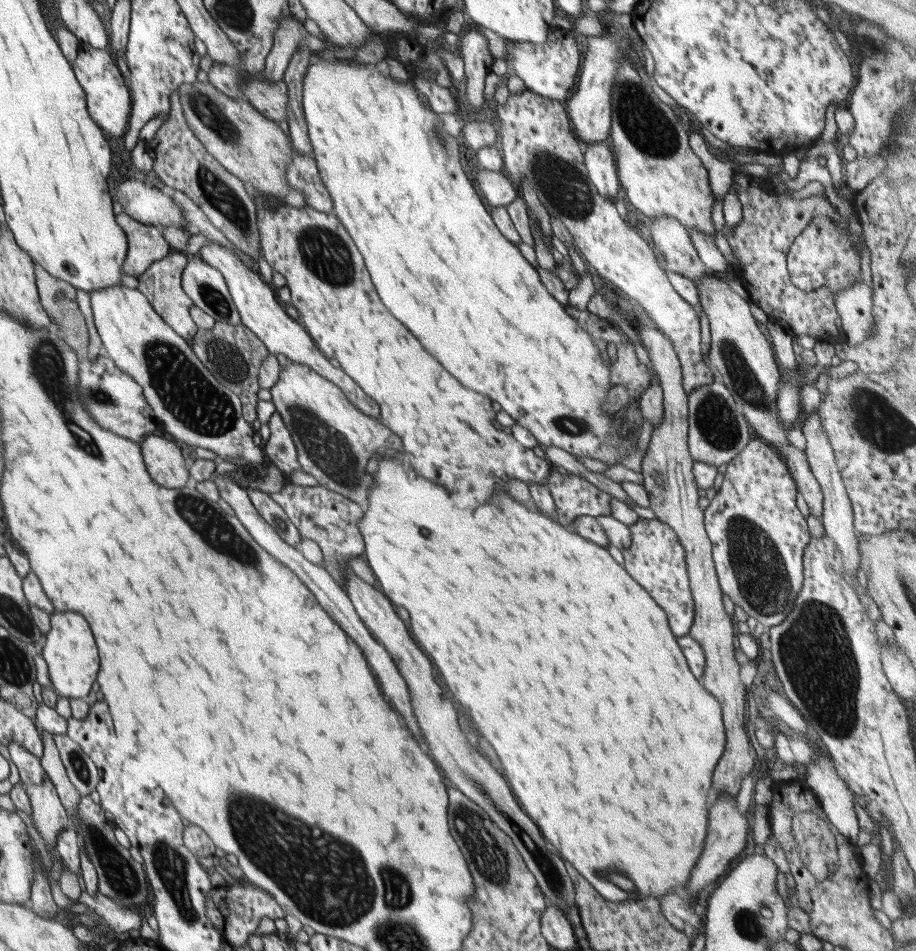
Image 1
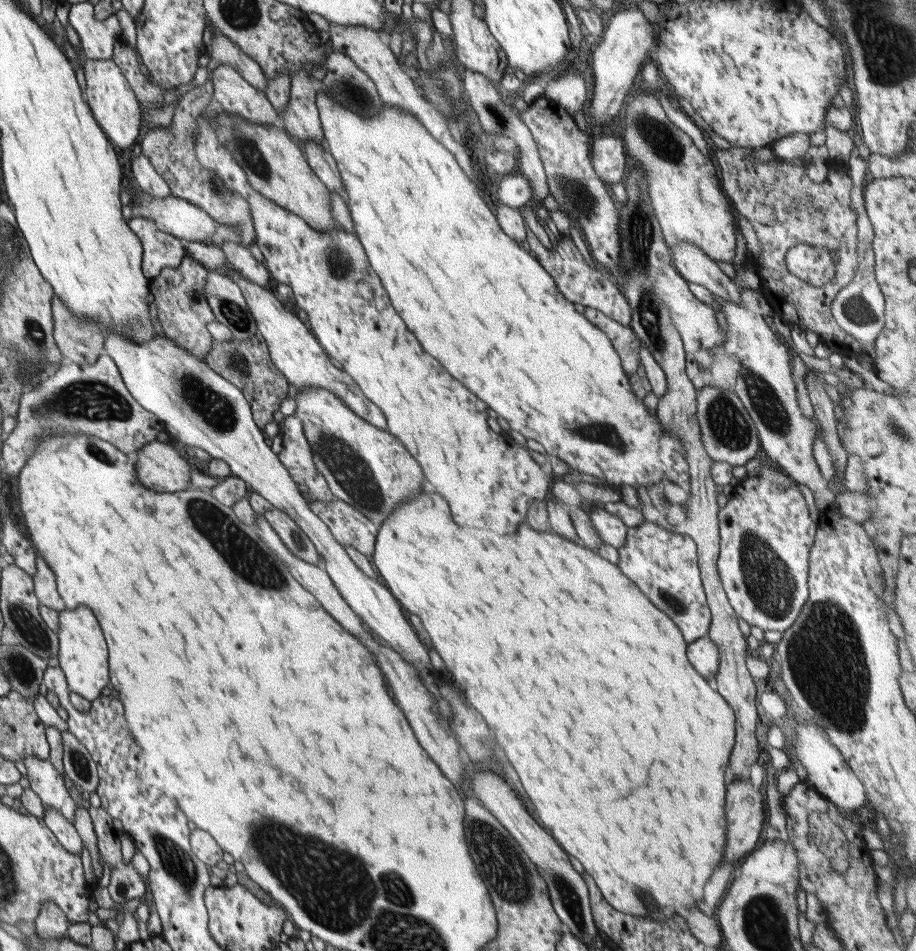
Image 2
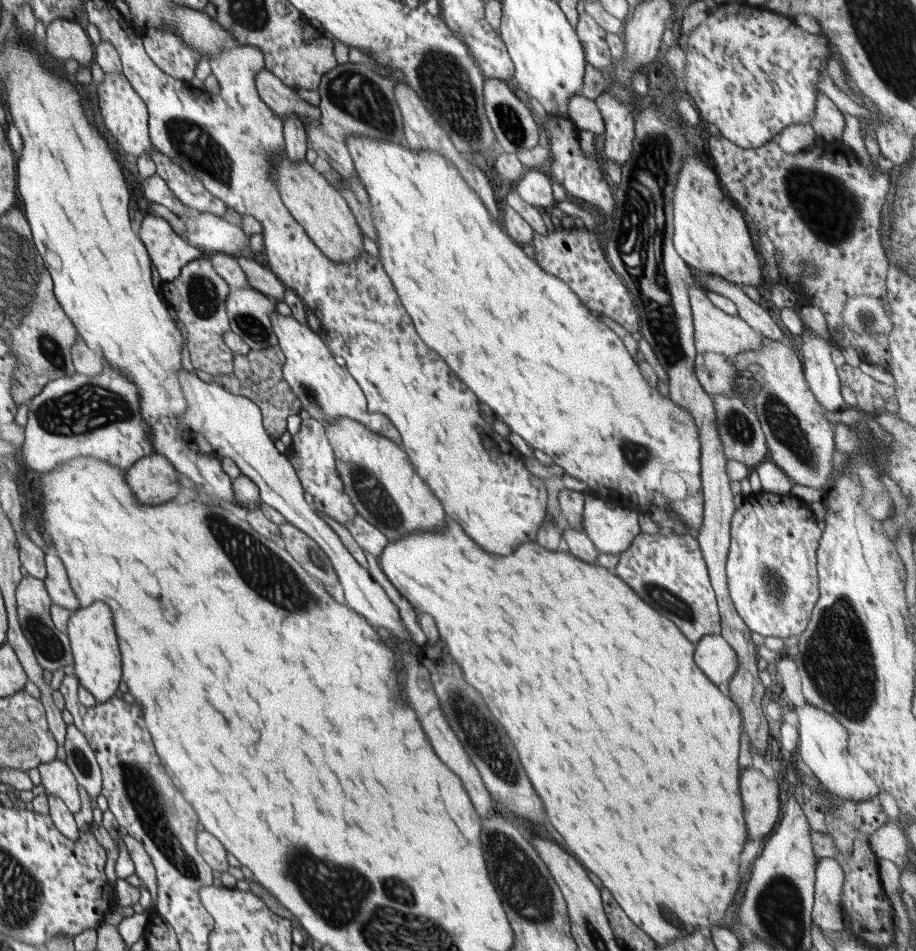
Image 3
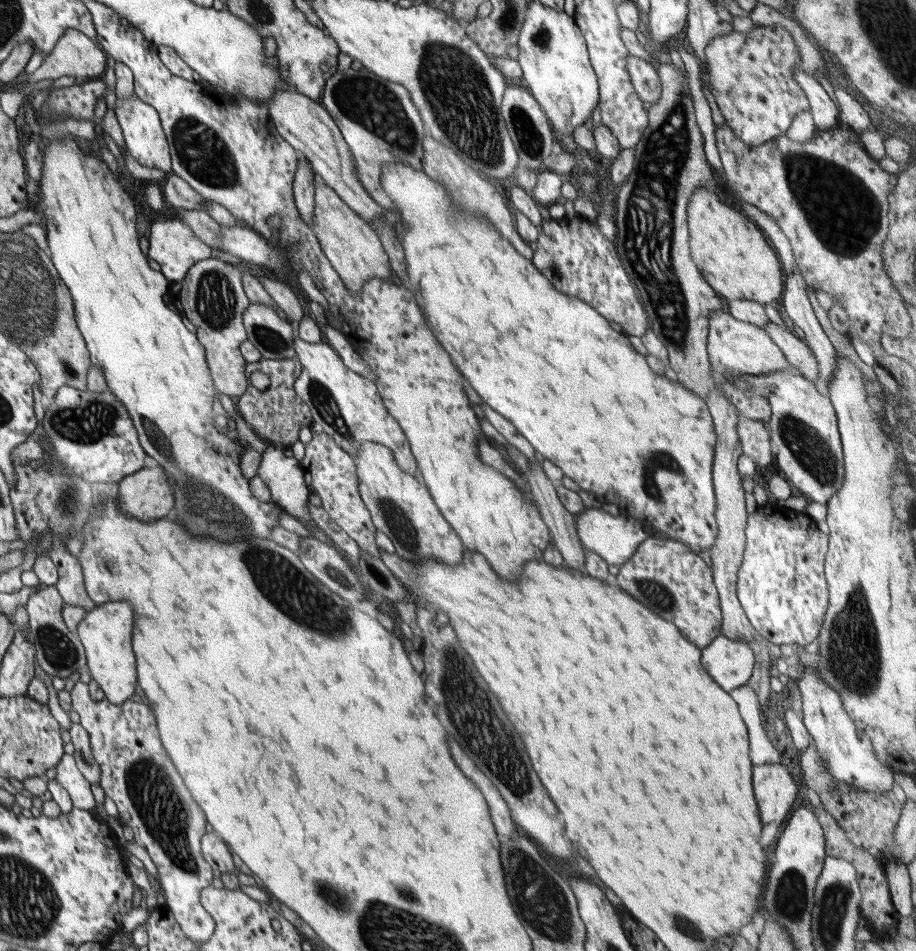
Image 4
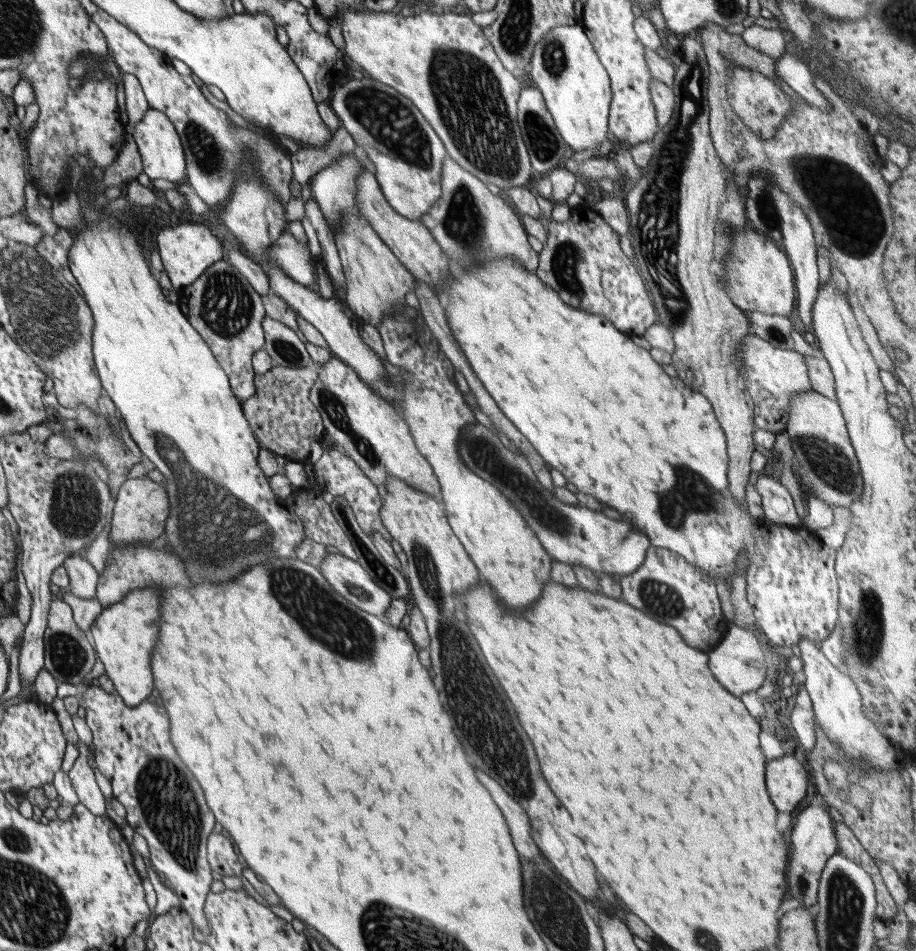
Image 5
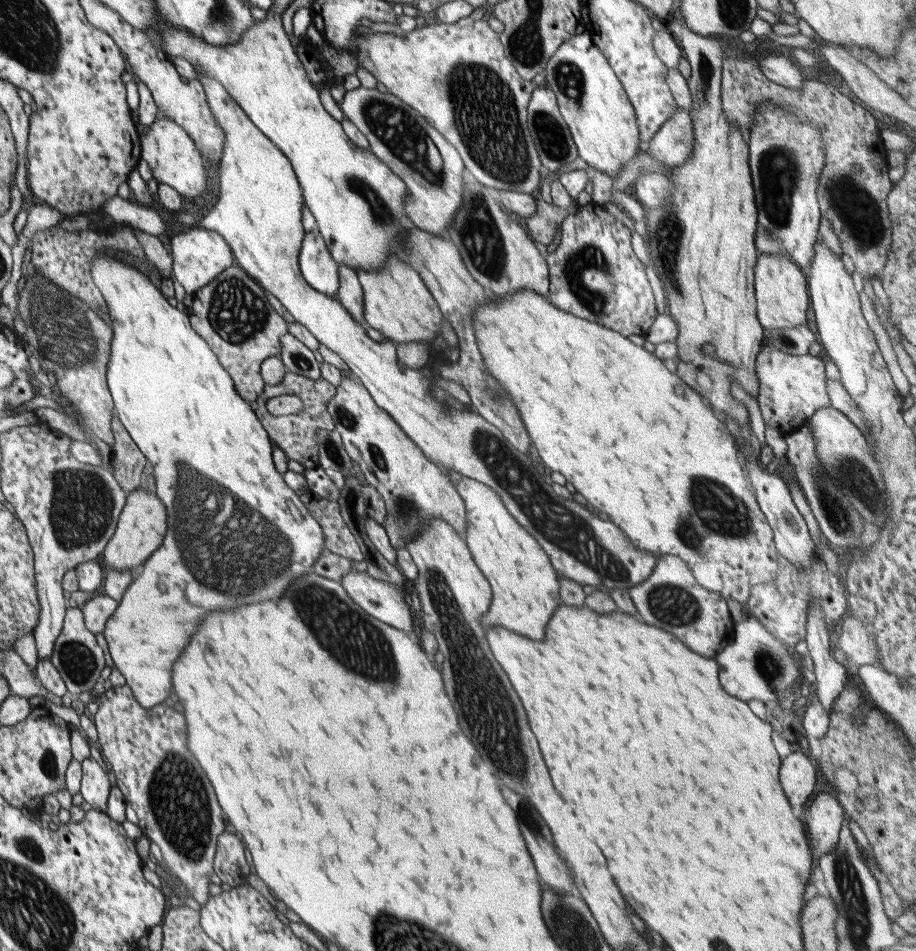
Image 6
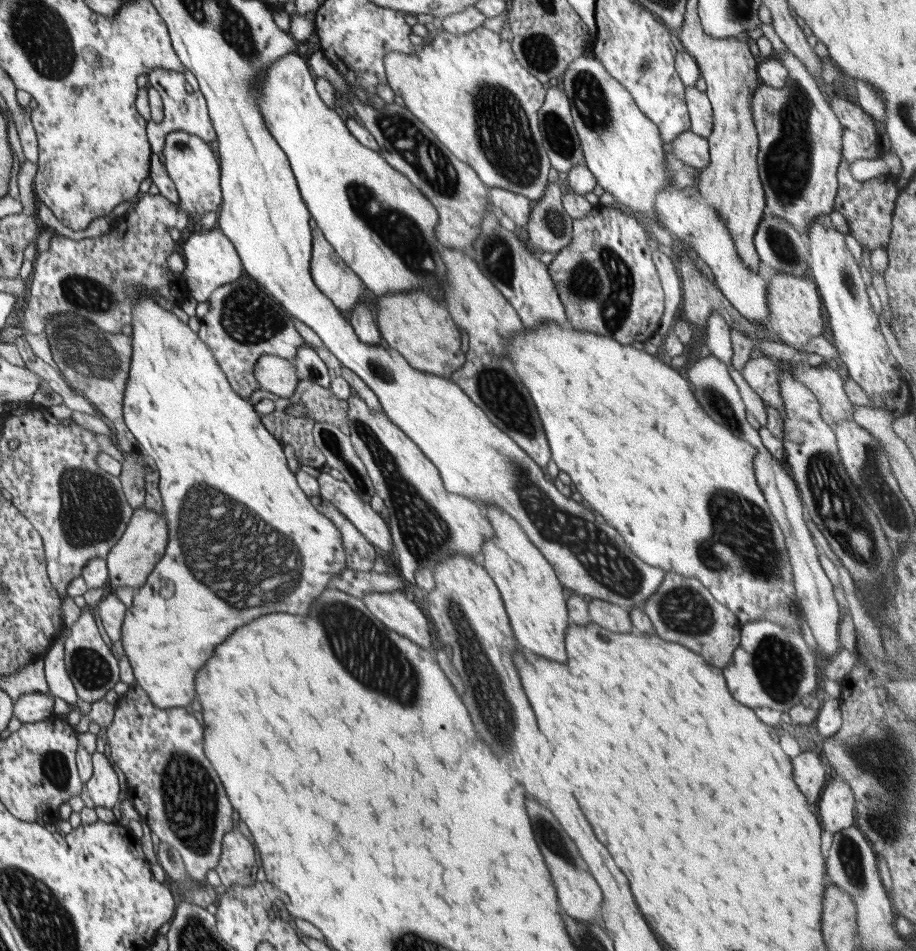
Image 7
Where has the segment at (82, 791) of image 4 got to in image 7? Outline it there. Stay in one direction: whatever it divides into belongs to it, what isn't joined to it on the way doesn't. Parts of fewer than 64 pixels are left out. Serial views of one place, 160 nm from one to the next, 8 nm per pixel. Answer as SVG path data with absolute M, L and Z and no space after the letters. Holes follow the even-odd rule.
M92 753L93 775L86 781L88 794L96 806L114 808L119 801L118 776L104 753Z

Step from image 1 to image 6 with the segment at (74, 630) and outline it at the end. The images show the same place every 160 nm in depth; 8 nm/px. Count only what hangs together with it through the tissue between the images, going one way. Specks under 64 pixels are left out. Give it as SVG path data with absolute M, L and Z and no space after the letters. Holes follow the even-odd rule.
M99 254L96 258L93 258L91 275L92 282L96 284L96 288L100 289L104 300L107 302L109 311L107 312L108 316L105 318L113 328L111 355L107 364L107 383L110 394L113 396L115 413L117 414L117 419L121 420L122 426L129 432L132 440L138 445L138 448L152 462L154 468L153 477L156 482L155 492L158 499L167 509L168 514L167 533L162 545L143 564L142 574L138 575L126 589L118 608L114 611L114 615L108 619L103 633L108 643L112 660L125 676L127 685L133 690L136 700L143 707L152 708L160 703L169 703L168 696L174 691L173 676L171 675L174 663L188 646L189 640L196 633L196 628L202 622L202 618L206 618L208 612L236 608L238 604L250 604L250 602L260 602L260 600L279 600L280 596L284 594L284 590L288 590L290 584L295 582L299 576L313 572L313 564L322 555L325 534L320 524L310 516L306 506L300 502L294 490L286 485L283 474L278 472L274 464L272 454L274 444L270 440L269 434L261 425L255 411L238 394L232 377L220 364L214 351L192 328L189 315L170 305L167 298L161 293L160 288L156 288L152 284L144 268L133 263L130 259Z

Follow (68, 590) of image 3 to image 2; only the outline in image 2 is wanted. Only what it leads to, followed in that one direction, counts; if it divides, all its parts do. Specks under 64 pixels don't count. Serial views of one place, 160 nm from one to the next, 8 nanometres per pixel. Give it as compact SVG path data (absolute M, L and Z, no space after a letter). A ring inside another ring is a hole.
M42 556L38 557L36 564L37 571L33 575L35 582L33 587L40 604L58 612L64 611L66 605L58 592L55 572L46 564Z

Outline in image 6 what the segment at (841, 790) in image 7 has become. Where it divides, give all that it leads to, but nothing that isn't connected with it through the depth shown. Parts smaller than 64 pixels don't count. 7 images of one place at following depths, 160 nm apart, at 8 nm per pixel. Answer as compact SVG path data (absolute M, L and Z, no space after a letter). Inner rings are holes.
M830 794L816 796L816 800L806 811L806 820L804 820L815 860L836 848L840 829L846 819L843 806L835 796Z

